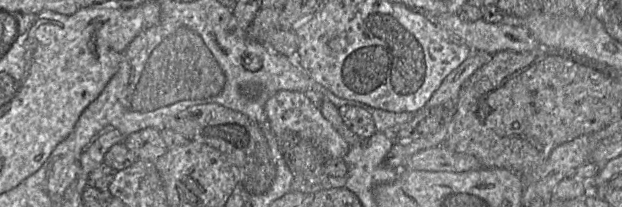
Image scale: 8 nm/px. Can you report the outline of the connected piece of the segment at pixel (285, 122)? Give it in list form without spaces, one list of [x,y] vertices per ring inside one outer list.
[[[282,90],[273,95],[265,105],[267,115],[266,129],[273,135],[294,132],[310,140],[331,159],[343,158],[351,147],[333,127],[319,108],[302,92]]]

